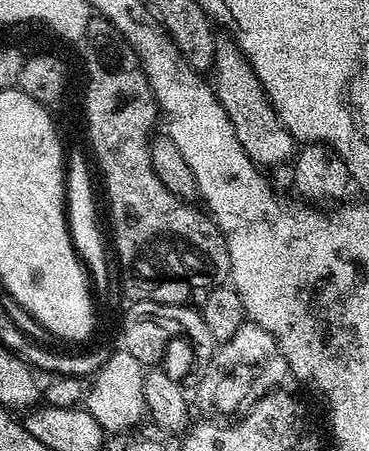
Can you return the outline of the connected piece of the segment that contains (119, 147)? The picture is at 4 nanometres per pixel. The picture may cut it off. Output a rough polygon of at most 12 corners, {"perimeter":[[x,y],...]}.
{"perimeter":[[90,26],[93,161],[134,302],[200,304],[230,257],[152,168],[158,101]]}

